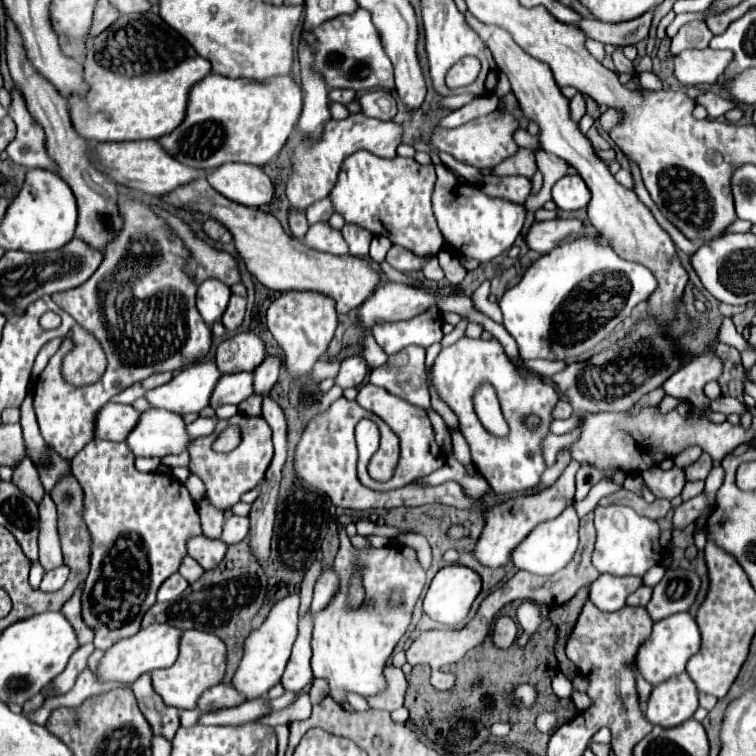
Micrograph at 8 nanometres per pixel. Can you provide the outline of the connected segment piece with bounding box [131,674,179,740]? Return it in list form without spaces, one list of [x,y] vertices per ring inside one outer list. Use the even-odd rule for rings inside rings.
[[[143,674],[139,680],[135,680],[135,684],[131,686],[137,704],[143,712],[143,716],[147,718],[147,722],[151,724],[155,734],[161,734],[165,738],[173,738],[177,728],[179,728],[179,710],[173,706],[163,704],[163,700],[159,698],[157,692],[153,692],[153,684],[151,684],[151,676]]]

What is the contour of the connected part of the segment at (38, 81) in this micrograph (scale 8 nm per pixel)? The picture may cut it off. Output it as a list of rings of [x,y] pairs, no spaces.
[[[7,22],[7,64],[9,64],[11,78],[13,78],[15,86],[19,88],[19,92],[23,94],[31,118],[45,130],[45,148],[47,148],[49,158],[57,164],[57,176],[69,184],[69,188],[73,190],[73,194],[77,198],[79,222],[77,222],[75,236],[81,238],[83,242],[87,242],[93,250],[105,252],[107,244],[113,242],[115,236],[119,236],[119,232],[123,228],[123,214],[117,208],[117,186],[105,174],[97,172],[91,166],[91,162],[87,158],[87,140],[75,132],[75,128],[71,124],[67,100],[63,100],[63,96],[59,96],[59,92],[55,88],[51,88],[51,84],[47,84],[47,80],[43,80],[39,74],[35,74],[33,66],[27,64],[29,60],[27,60],[25,50],[19,40],[21,40],[19,32],[15,30],[15,26],[11,22]]]

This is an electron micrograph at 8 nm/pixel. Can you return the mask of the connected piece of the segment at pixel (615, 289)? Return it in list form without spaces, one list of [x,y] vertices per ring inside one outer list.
[[[581,238],[571,244],[561,244],[549,254],[541,256],[521,278],[521,282],[509,288],[499,300],[503,312],[503,326],[515,338],[519,356],[523,362],[543,358],[543,360],[577,360],[581,354],[597,346],[607,338],[617,324],[621,324],[631,310],[647,300],[655,292],[657,280],[653,272],[637,262],[623,260],[611,248],[599,246],[593,240]]]

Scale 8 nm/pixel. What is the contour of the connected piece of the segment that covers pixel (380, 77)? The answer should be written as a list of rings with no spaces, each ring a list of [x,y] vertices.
[[[357,8],[353,14],[343,14],[339,16],[341,26],[335,26],[333,20],[323,22],[319,28],[315,28],[315,68],[323,74],[325,82],[329,88],[353,88],[357,92],[371,90],[371,88],[395,88],[393,86],[393,66],[391,60],[381,44],[381,36],[373,24],[371,12],[365,8]]]

